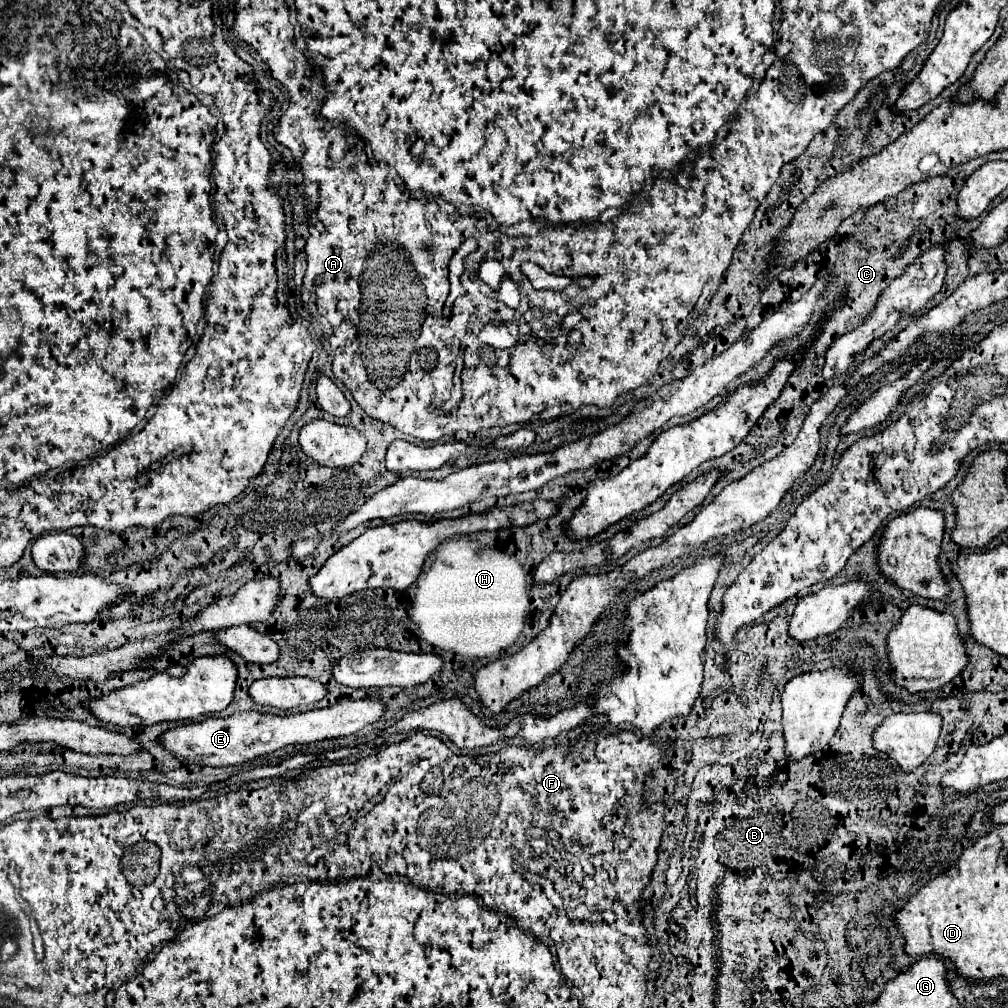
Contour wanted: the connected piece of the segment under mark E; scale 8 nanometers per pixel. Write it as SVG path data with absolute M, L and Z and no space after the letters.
M340 700L330 708L314 708L298 714L262 714L256 710L234 712L226 718L206 718L202 722L184 724L162 734L164 748L188 762L204 766L232 766L252 760L256 756L272 754L286 744L306 744L326 738L338 738L358 732L360 728L376 722L382 716L384 706L378 700Z

